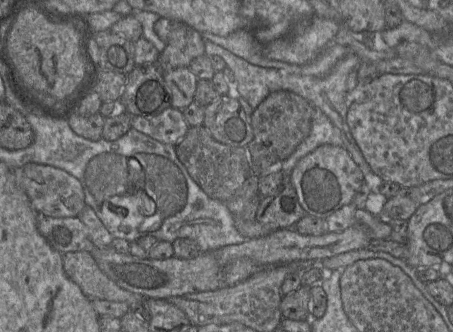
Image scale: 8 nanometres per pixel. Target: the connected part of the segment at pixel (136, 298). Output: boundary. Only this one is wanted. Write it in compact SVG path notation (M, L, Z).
M89 250L68 252L62 255L63 268L70 280L92 300L122 302L132 309L144 303L145 298L125 290L108 278L98 267Z

